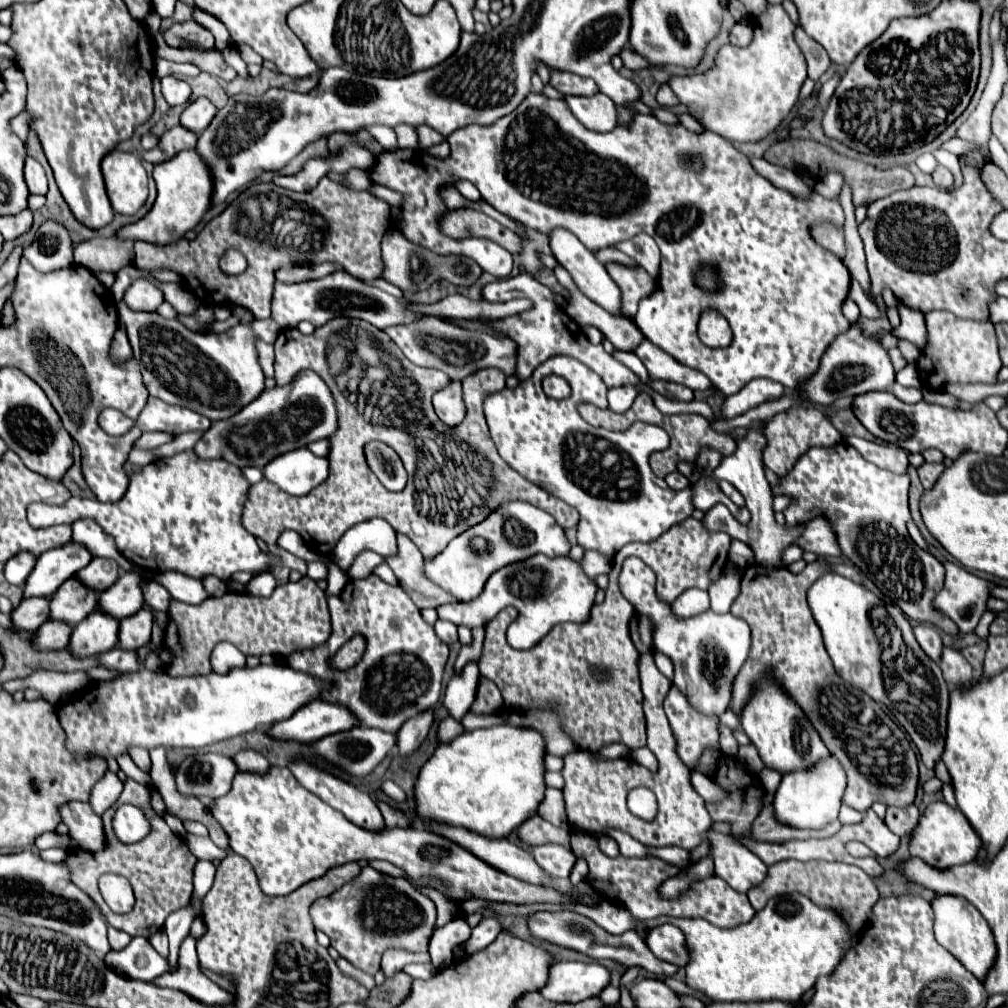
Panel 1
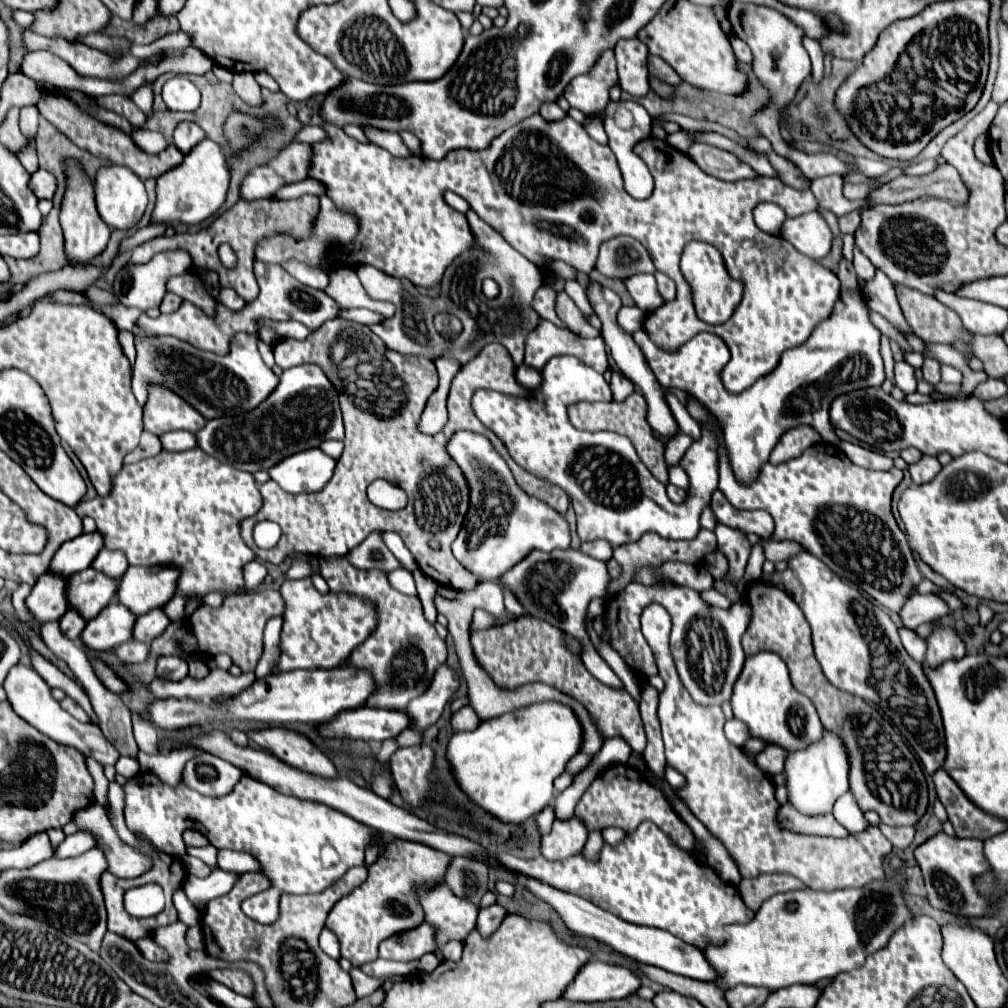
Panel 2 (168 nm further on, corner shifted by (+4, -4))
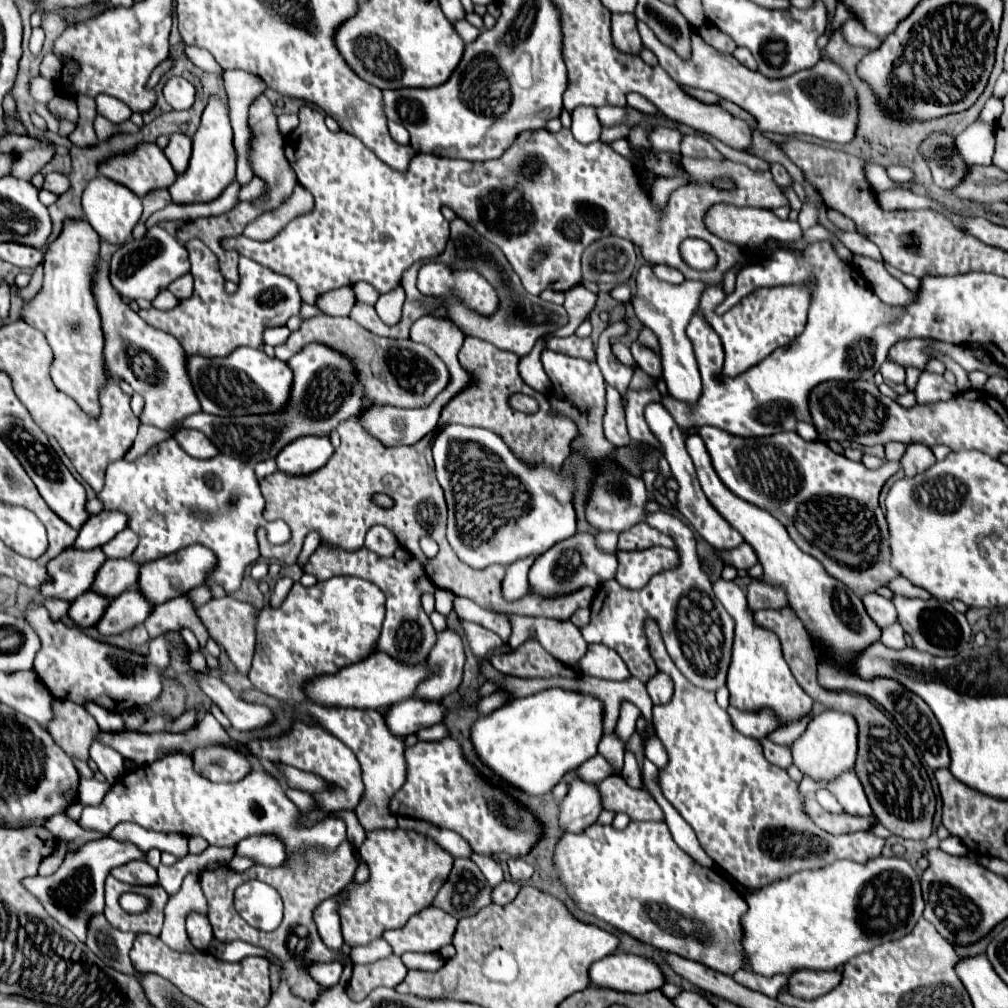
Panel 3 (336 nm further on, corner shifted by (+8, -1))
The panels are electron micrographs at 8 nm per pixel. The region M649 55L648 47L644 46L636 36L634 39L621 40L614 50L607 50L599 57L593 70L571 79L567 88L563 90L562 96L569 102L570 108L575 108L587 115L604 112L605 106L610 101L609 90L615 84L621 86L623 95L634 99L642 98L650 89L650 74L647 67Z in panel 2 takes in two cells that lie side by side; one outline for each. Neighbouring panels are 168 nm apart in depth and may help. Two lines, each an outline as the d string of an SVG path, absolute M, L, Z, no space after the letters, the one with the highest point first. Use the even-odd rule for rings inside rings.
M635 36L634 39L621 40L614 48L618 85L623 95L634 99L644 97L650 89L647 67L648 47Z
M607 50L593 70L571 79L562 96L569 102L570 108L582 113L600 114L610 101L610 88L618 84L618 74L614 50Z

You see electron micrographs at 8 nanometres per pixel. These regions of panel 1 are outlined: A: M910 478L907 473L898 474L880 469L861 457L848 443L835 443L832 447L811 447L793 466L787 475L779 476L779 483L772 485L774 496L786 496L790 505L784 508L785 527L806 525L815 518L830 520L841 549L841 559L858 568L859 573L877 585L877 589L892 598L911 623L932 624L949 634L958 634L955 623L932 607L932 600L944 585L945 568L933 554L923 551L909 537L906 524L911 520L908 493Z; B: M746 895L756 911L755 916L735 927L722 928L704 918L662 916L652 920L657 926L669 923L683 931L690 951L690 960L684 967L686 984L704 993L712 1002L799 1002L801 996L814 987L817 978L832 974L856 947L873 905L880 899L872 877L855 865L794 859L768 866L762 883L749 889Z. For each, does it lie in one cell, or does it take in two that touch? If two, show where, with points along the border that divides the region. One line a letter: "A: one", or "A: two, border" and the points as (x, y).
A: one
B: two, border (756, 912), (773, 896), (795, 891), (821, 906), (836, 909), (854, 929), (860, 931)

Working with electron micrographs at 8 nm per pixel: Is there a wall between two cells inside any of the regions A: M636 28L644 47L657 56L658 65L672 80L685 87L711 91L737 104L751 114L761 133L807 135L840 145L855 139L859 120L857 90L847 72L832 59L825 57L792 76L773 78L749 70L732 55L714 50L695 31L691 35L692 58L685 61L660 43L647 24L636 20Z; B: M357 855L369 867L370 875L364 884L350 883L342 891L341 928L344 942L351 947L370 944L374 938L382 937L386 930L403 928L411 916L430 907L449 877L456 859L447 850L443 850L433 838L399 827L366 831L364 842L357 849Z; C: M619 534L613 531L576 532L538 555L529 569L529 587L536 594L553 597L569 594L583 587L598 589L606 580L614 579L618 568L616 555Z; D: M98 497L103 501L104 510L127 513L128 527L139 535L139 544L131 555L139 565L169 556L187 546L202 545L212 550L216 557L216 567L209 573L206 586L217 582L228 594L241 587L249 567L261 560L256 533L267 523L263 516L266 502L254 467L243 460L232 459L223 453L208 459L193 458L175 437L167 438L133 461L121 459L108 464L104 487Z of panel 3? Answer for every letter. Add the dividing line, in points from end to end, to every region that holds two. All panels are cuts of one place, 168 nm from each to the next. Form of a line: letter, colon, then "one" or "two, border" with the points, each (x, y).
A: one
B: one
C: two, border (595, 532), (596, 545), (604, 551), (615, 553)
D: one

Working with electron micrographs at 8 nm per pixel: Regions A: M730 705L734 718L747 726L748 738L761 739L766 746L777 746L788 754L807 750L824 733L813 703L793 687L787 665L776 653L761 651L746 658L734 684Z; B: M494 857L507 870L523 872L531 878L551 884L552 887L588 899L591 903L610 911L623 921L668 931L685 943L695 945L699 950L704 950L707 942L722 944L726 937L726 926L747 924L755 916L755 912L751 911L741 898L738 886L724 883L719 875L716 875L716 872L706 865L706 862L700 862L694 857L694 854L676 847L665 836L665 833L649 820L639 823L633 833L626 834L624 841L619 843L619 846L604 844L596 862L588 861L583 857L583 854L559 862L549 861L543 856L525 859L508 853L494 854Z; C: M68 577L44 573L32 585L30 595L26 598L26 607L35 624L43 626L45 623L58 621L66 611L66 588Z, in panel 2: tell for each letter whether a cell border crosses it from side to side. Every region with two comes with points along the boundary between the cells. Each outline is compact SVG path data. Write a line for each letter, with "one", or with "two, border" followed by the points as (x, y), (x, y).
A: one
B: one
C: one

